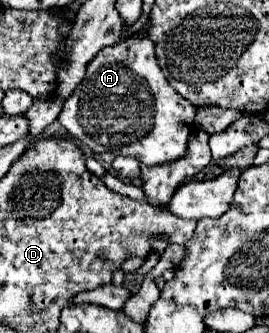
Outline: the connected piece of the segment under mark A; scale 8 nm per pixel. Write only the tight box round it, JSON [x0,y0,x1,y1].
[59,35,197,165]

